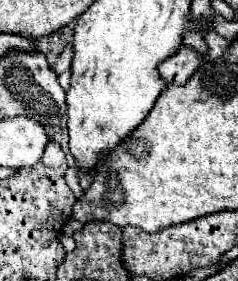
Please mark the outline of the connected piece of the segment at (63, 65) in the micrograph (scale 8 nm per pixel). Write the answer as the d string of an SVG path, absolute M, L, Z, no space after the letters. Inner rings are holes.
M67 44L65 52L57 58L57 62L51 66L51 70L53 70L55 74L61 74L61 72L69 70L69 66L71 66L71 56L73 56L73 50L71 50L71 44Z

